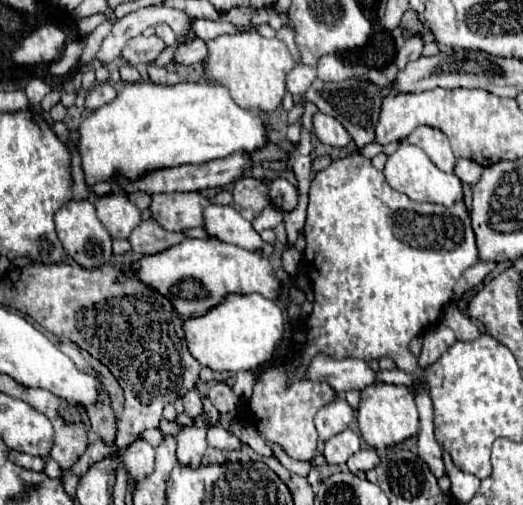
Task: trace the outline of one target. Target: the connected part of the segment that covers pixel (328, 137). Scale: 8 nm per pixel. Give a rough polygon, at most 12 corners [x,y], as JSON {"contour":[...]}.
{"contour":[[314,115],[314,133],[324,145],[346,147],[352,141],[338,119]]}

